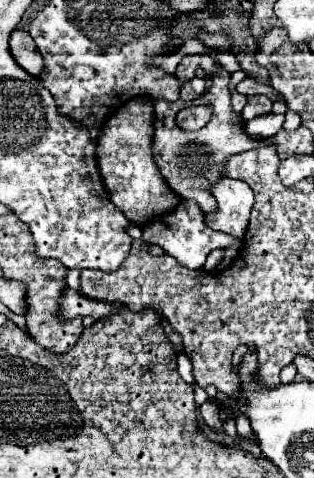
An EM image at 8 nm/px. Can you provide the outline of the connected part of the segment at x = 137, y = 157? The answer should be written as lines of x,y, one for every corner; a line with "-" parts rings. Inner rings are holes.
132,98
120,106
102,126
98,136
98,170
106,184
110,200
116,204
124,216
136,224
146,226
154,218
170,214
182,202
176,192
172,192
162,178
152,156
152,136
154,136
154,104
150,98
-
146,100
146,102
144,102

